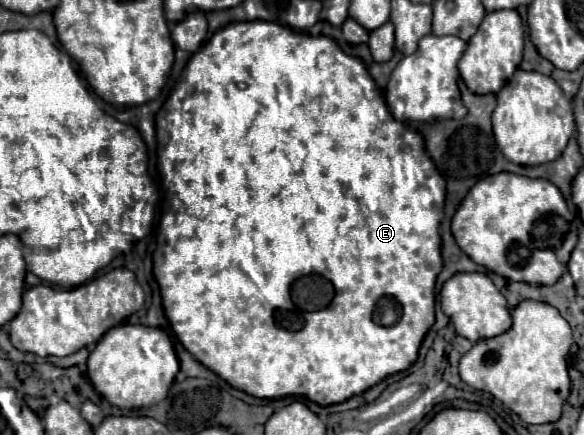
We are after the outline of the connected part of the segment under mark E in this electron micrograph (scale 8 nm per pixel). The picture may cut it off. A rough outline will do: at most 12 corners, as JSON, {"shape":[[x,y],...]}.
{"shape":[[219,29],[156,120],[183,347],[411,367],[446,183],[363,61]]}

